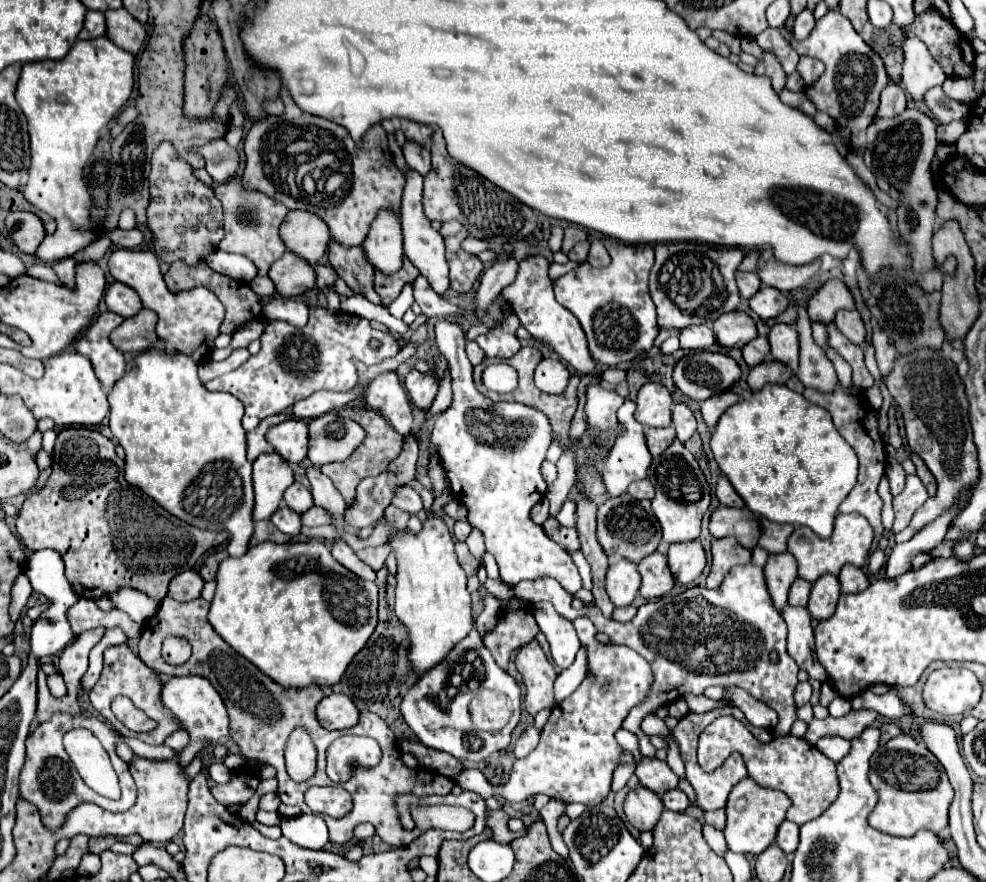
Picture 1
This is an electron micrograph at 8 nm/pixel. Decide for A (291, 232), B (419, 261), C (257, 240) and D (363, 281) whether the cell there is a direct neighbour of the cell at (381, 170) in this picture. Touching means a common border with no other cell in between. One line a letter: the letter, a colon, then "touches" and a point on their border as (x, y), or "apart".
A: touches (317, 217)
B: touches (402, 195)
C: touches (262, 193)
D: touches (343, 246)

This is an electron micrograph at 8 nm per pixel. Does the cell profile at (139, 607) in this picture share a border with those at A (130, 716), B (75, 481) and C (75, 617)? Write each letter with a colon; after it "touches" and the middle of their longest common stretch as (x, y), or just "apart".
A: apart
B: touches (134, 589)
C: touches (129, 616)

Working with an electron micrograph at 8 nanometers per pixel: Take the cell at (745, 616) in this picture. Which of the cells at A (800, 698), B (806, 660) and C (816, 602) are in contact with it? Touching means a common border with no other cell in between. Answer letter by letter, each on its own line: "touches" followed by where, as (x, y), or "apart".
A: touches (793, 695)
B: touches (786, 641)
C: apart

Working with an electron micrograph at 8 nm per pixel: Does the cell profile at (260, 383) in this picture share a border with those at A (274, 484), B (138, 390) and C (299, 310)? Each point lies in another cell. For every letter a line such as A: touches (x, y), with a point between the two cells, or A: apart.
A: apart
B: touches (231, 395)
C: touches (292, 323)

